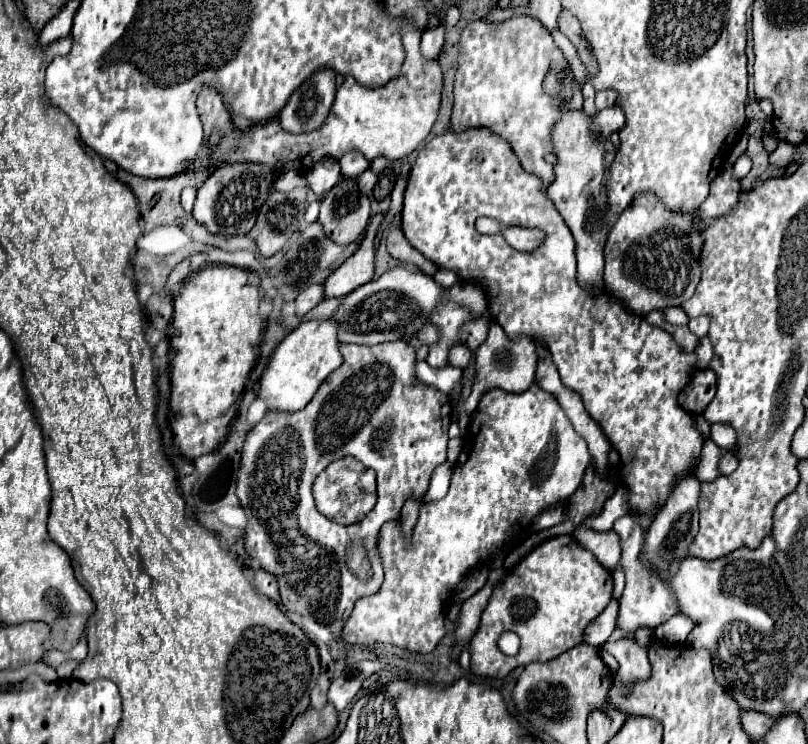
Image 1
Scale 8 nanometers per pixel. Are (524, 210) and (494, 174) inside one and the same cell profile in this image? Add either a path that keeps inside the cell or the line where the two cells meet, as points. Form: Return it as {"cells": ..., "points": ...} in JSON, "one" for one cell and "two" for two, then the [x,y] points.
{"cells":"one","points":[[510,190]]}

